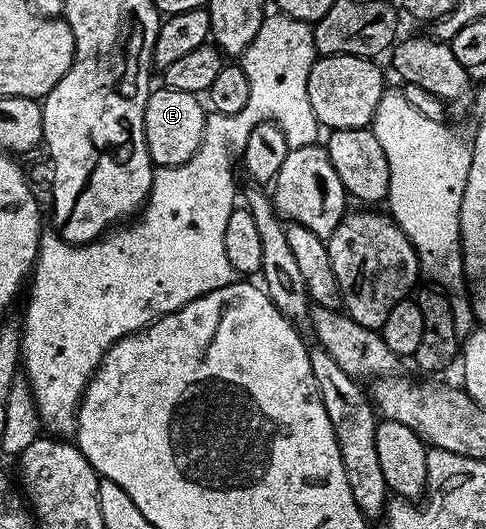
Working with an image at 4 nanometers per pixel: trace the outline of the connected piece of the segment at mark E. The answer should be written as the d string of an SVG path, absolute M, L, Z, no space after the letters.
M156 86L145 105L145 141L152 163L156 167L185 165L185 161L189 161L201 145L207 116L204 100L200 96L181 93L181 89Z

